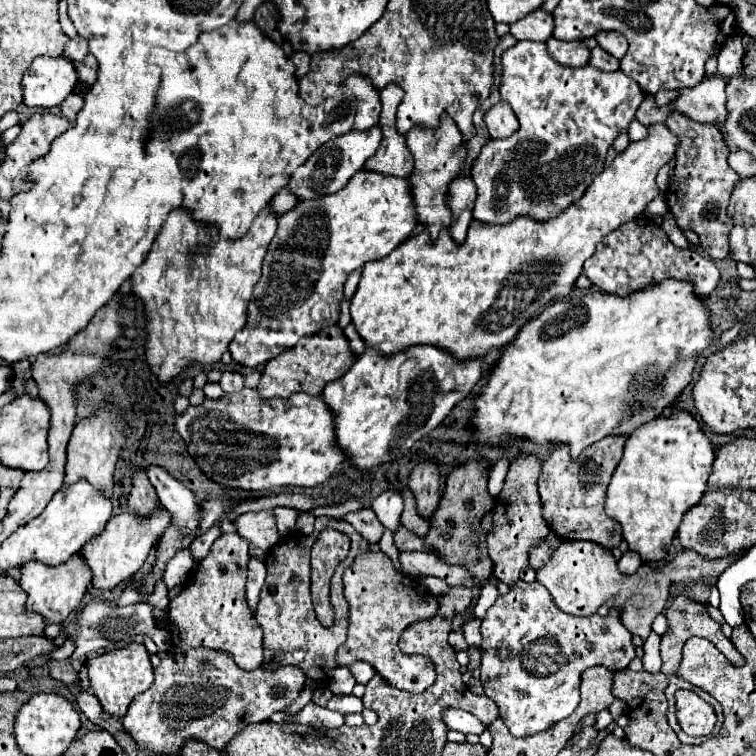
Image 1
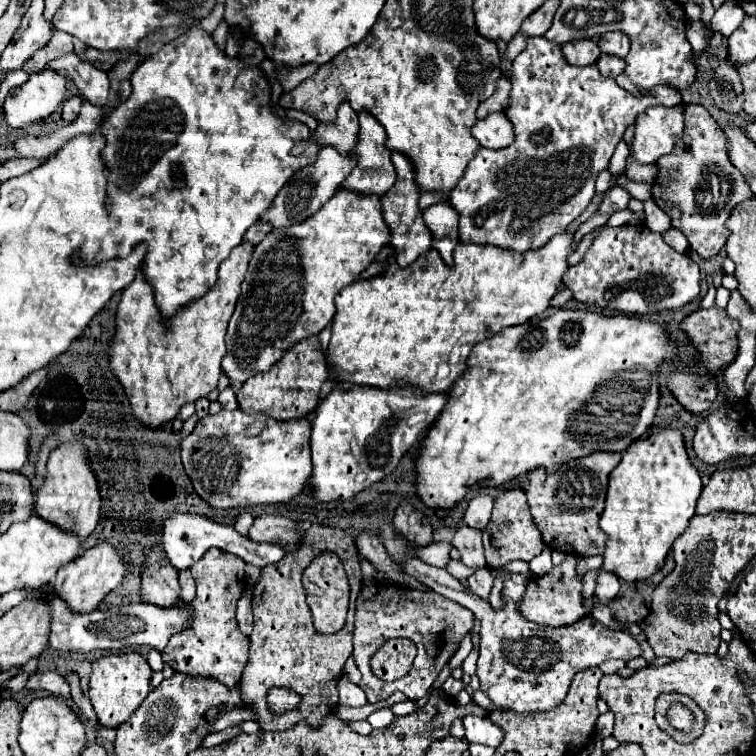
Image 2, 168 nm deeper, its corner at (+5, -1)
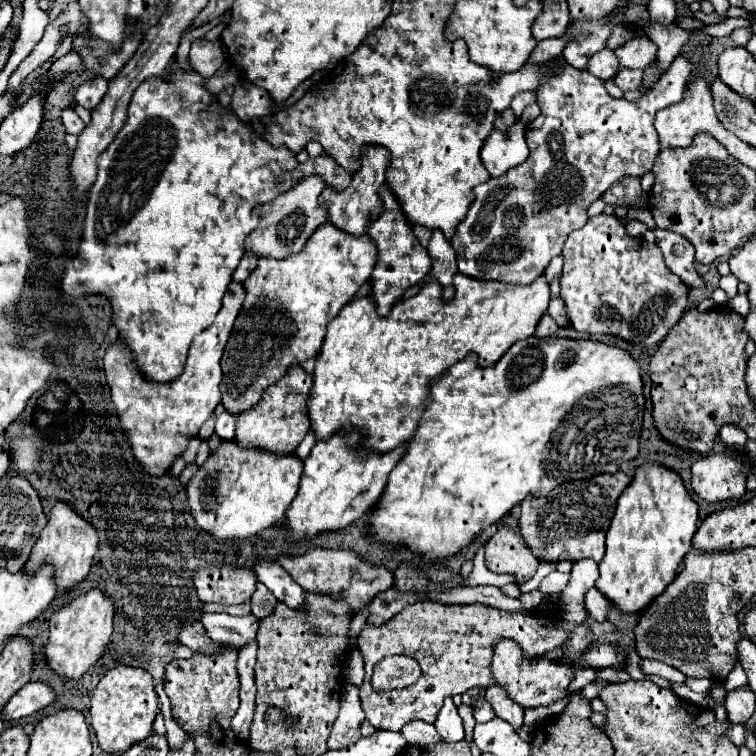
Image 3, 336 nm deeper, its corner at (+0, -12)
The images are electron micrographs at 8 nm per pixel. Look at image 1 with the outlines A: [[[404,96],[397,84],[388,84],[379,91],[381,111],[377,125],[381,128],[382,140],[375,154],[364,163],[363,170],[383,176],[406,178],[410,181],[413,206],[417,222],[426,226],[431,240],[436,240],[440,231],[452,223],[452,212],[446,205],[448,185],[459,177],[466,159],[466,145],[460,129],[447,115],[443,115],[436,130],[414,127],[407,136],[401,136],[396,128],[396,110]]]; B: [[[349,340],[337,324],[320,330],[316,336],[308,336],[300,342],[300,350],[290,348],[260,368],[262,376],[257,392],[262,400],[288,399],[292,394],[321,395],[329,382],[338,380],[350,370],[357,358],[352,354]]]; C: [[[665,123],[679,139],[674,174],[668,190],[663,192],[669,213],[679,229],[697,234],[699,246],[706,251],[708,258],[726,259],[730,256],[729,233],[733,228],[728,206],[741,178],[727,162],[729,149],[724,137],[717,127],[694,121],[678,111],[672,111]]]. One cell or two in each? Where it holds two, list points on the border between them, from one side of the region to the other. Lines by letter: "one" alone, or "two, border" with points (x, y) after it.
A: two, border (405, 136), (406, 147), (412, 156), (412, 170), (408, 177)
B: one
C: one

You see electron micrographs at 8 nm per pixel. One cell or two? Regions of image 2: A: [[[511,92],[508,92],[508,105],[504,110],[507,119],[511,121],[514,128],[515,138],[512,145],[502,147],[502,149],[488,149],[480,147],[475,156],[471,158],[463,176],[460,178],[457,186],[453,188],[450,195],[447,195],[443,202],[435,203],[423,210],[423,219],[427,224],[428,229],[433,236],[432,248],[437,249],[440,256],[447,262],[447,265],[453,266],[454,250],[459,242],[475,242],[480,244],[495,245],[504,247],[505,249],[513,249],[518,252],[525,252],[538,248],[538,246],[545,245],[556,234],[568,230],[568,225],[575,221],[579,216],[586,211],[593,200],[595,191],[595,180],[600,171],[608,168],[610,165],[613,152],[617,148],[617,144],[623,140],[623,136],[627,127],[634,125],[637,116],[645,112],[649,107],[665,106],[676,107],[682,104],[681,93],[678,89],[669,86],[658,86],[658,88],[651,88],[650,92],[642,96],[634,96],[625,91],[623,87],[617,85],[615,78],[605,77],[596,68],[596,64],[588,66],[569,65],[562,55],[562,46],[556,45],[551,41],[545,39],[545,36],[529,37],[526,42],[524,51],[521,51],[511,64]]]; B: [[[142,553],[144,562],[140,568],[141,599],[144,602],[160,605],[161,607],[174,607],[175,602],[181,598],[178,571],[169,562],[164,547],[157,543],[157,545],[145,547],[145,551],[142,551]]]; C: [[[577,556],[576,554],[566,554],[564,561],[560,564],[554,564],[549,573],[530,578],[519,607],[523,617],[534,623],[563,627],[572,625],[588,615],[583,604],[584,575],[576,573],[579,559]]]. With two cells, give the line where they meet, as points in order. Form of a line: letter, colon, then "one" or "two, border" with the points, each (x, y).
A: two, border (446, 197), (458, 214), (457, 231), (460, 241)
B: one
C: one

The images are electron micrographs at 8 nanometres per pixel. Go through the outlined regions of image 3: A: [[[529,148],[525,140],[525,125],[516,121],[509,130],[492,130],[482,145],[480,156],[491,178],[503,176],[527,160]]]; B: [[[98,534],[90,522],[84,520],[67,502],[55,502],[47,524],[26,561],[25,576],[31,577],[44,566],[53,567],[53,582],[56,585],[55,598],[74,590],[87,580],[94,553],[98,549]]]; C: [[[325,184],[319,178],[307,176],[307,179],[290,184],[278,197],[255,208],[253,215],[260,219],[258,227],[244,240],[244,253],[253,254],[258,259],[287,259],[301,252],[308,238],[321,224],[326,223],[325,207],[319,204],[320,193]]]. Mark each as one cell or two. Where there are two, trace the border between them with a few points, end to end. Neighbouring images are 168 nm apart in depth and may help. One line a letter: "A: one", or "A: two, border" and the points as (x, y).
A: one
B: one
C: one

